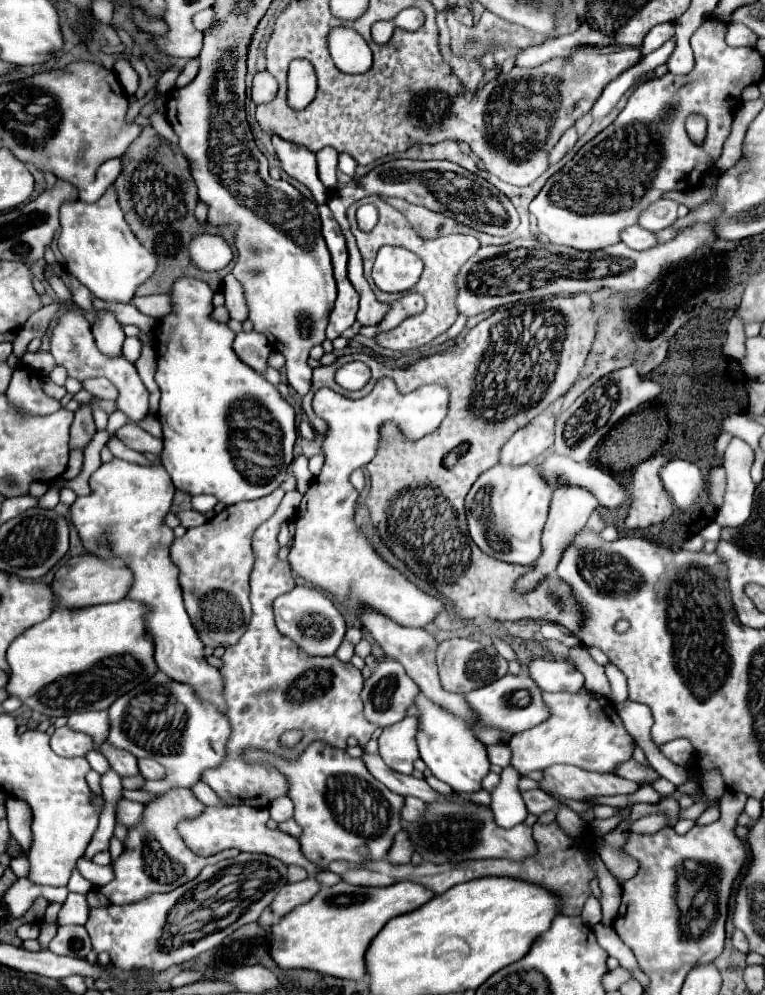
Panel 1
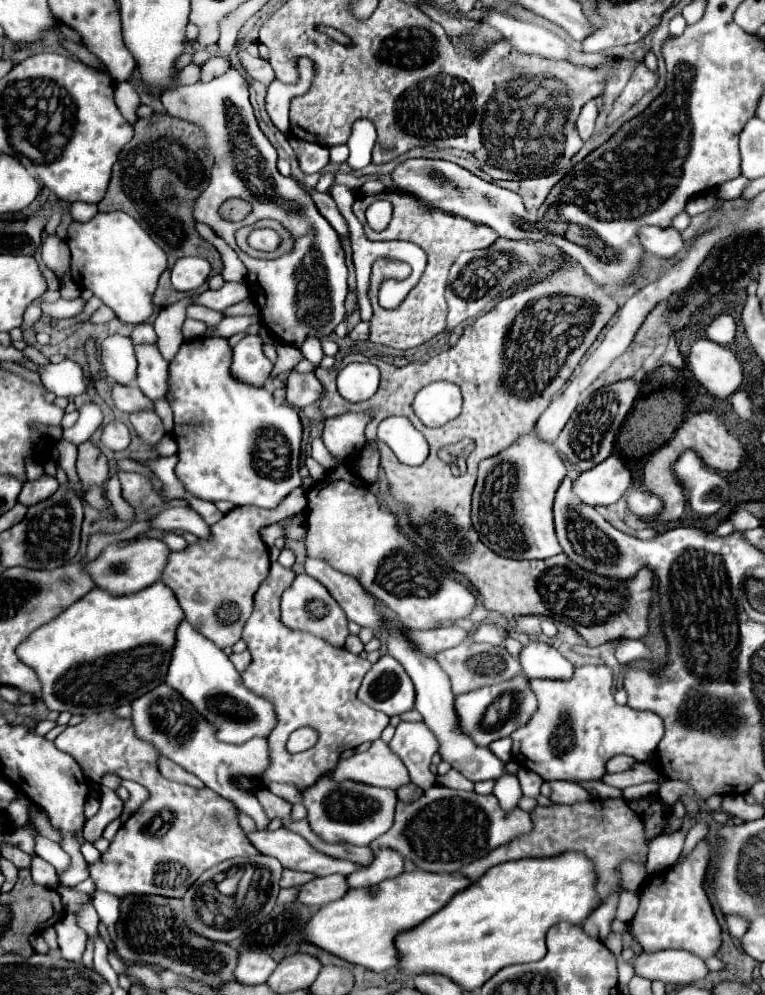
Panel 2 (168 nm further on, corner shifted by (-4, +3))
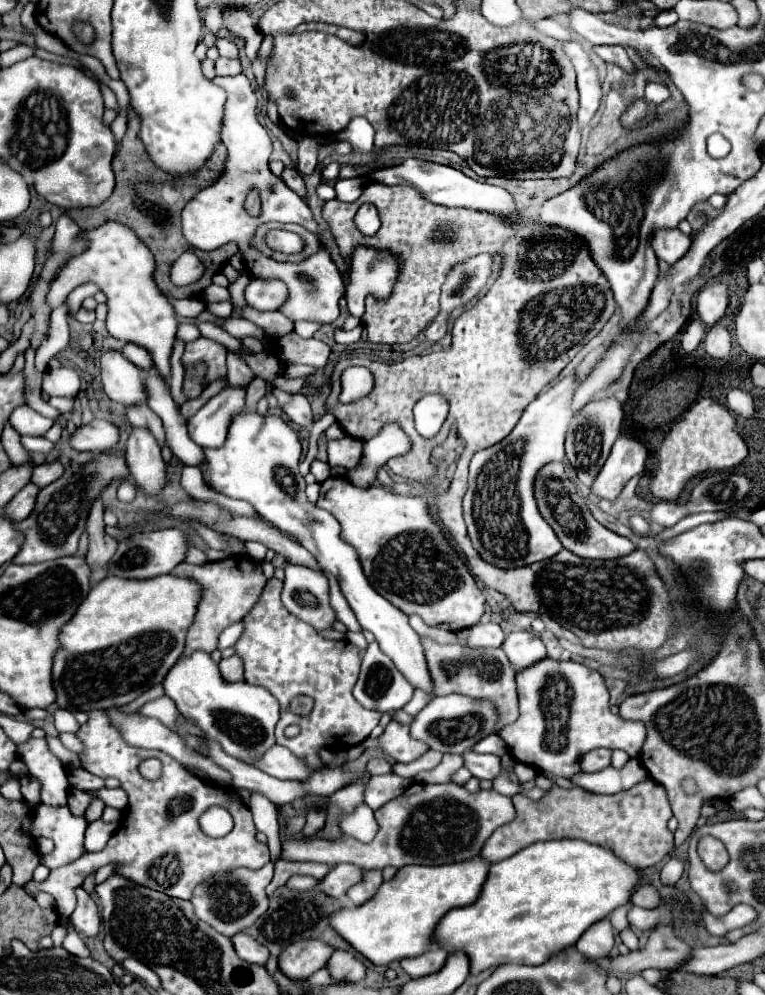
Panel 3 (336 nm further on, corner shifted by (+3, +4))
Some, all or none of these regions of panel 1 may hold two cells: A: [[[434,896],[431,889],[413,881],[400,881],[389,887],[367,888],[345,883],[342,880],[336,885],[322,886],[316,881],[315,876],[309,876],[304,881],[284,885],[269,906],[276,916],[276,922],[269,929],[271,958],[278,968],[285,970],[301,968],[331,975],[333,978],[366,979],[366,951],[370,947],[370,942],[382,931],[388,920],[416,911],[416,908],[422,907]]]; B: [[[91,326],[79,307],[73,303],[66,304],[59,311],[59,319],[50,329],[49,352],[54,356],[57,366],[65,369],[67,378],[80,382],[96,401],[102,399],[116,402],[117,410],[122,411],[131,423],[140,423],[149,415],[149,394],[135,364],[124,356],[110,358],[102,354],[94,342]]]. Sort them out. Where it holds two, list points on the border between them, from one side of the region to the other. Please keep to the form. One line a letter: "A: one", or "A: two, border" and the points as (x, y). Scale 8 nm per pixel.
A: two, border (323, 886), (309, 900), (292, 908), (276, 919)
B: two, border (81, 383), (87, 378), (103, 376), (117, 390), (116, 401)

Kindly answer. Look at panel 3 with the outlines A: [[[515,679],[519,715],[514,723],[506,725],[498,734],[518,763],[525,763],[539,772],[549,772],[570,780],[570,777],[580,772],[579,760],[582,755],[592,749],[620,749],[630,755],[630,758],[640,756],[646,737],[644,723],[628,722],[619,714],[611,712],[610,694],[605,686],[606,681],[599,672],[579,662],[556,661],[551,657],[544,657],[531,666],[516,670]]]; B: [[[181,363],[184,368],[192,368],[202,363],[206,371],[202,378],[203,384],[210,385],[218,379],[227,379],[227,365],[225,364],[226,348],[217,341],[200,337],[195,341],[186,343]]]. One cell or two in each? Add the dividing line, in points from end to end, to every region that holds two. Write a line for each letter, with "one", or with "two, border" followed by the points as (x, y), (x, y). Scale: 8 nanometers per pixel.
A: one
B: one

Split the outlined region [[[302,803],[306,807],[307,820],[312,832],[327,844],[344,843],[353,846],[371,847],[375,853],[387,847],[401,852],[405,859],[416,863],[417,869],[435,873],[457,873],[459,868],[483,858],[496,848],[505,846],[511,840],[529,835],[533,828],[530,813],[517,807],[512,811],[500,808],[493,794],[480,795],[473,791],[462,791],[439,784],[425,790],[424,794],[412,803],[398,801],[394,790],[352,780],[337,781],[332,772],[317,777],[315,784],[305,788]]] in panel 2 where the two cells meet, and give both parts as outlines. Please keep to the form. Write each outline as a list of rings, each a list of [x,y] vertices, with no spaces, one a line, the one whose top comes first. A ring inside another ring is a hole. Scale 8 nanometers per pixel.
[[[332,772],[317,777],[315,784],[301,793],[312,832],[327,844],[344,843],[371,847],[372,843],[392,827],[398,802],[397,794],[392,789],[348,779],[337,781],[333,779]]]
[[[437,784],[412,803],[398,801],[392,827],[371,844],[371,849],[375,853],[383,847],[397,850],[405,859],[414,861],[417,869],[426,872],[457,873],[459,868],[511,840],[529,835],[532,828],[530,813],[519,807],[512,811],[502,810],[493,794],[480,795]]]

